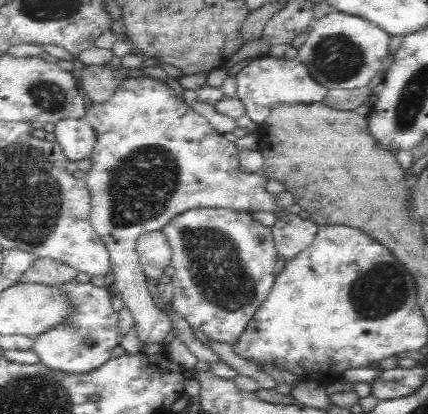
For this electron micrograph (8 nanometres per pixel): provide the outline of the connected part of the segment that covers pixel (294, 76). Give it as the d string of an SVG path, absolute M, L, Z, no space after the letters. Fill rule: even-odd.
M263 55L251 60L236 75L236 94L246 109L251 121L262 124L270 111L278 105L319 103L328 89L312 78L309 70L299 58L279 59L270 55Z

